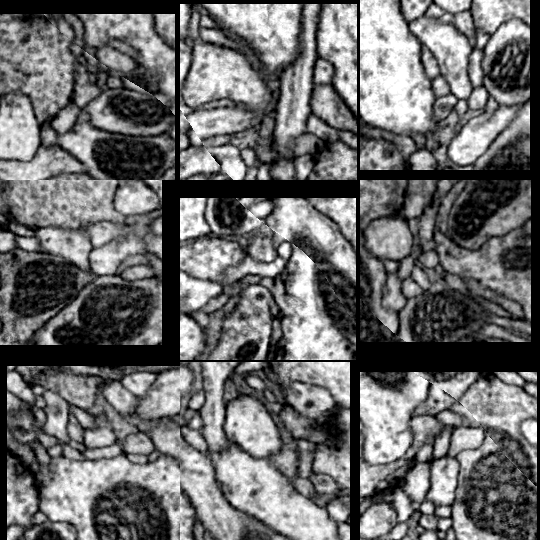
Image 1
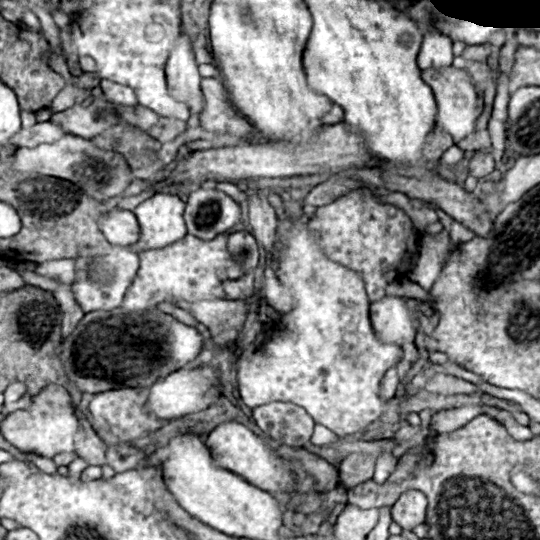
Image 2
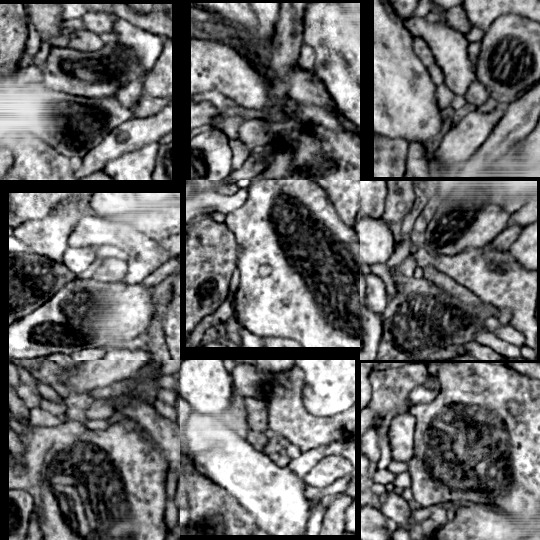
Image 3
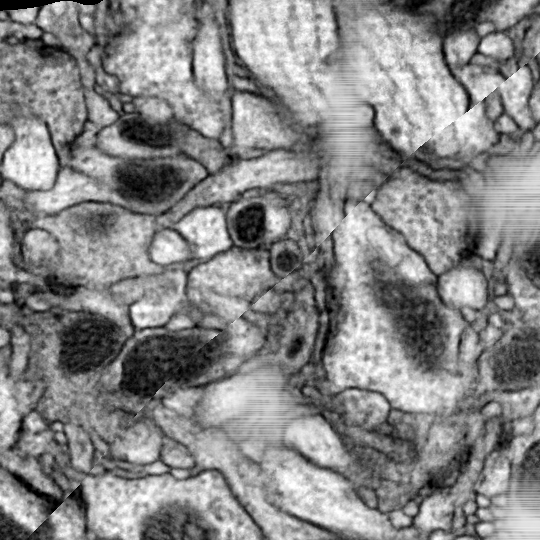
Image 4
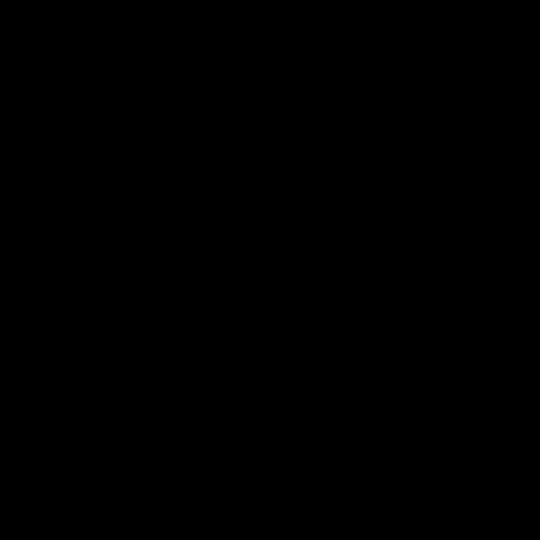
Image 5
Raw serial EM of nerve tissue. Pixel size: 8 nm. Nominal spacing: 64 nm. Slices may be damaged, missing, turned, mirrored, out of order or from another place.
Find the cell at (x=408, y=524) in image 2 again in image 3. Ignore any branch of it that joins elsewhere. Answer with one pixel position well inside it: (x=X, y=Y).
(x=402, y=428)

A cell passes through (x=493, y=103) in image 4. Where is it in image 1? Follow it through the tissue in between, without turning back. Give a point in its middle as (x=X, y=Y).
(x=430, y=65)

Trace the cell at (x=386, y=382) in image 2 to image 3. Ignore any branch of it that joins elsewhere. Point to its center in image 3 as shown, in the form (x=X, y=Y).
(x=376, y=289)

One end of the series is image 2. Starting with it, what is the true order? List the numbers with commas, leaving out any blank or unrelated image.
2, 4, 1, 3

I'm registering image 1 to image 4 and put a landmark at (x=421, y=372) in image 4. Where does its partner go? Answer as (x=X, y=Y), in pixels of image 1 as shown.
(x=372, y=378)

